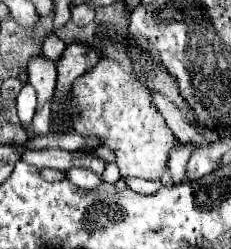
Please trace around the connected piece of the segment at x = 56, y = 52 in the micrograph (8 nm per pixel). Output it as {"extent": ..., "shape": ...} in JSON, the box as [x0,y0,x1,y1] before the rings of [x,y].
{"extent":[44,34,66,60],"shape":[[[56,34],[46,36],[46,40],[44,40],[44,56],[50,56],[52,60],[58,60],[64,50],[66,50],[64,40],[60,40]]]}

